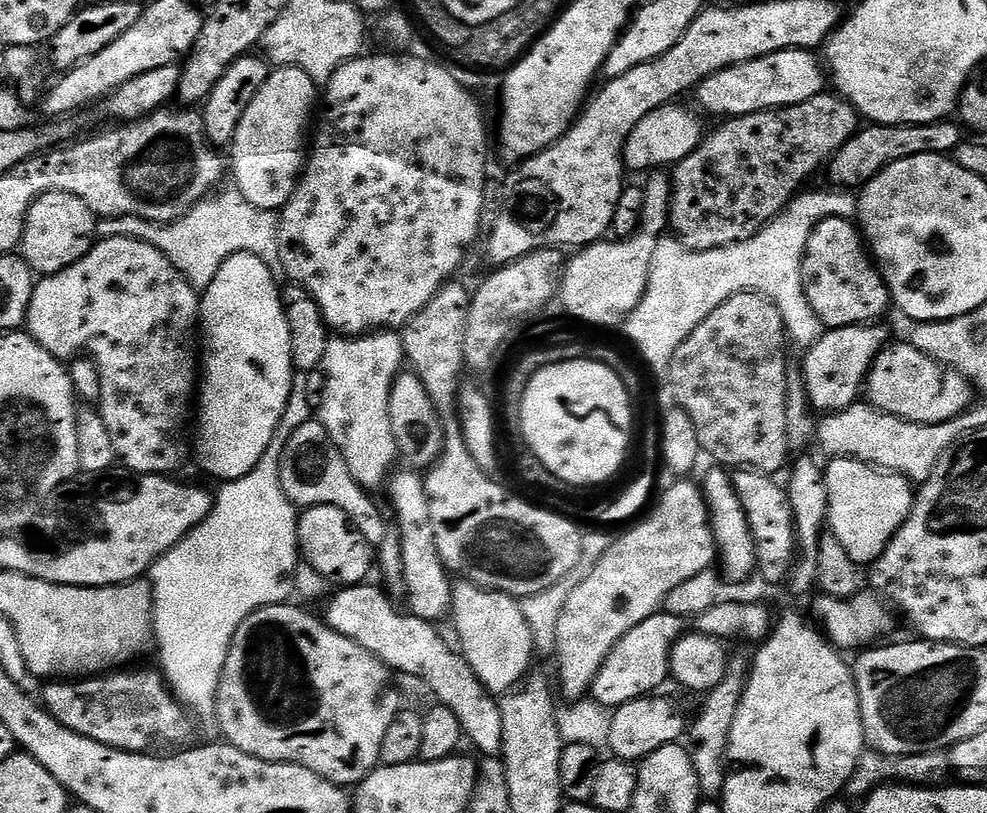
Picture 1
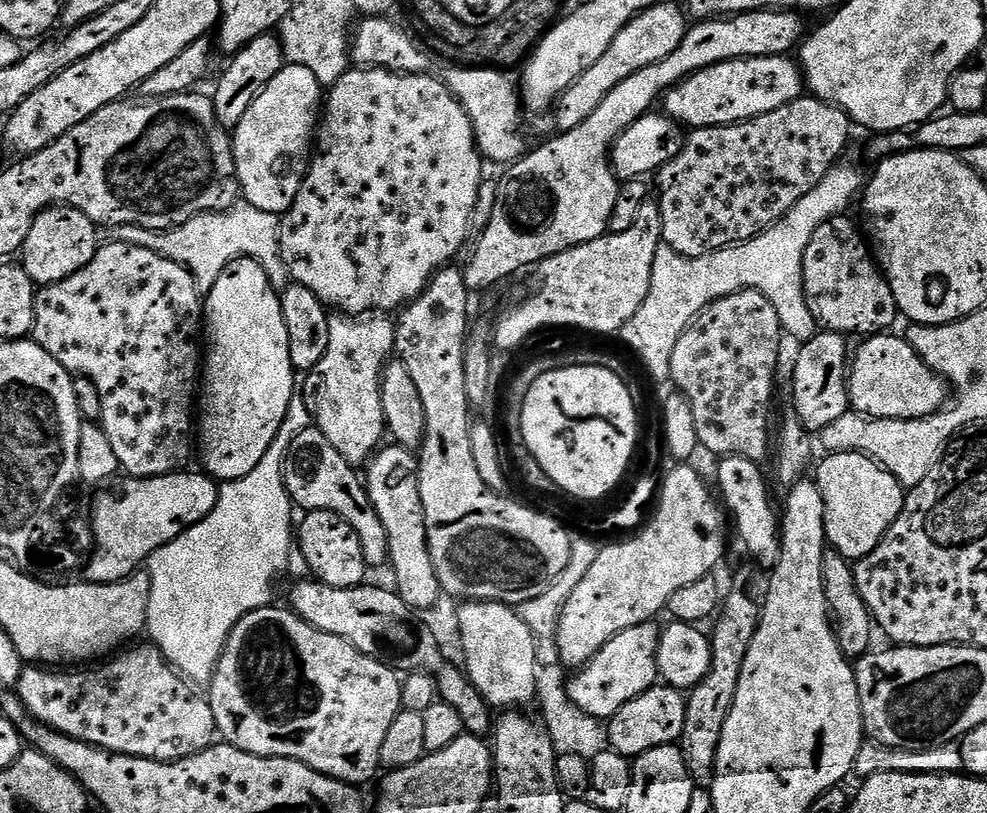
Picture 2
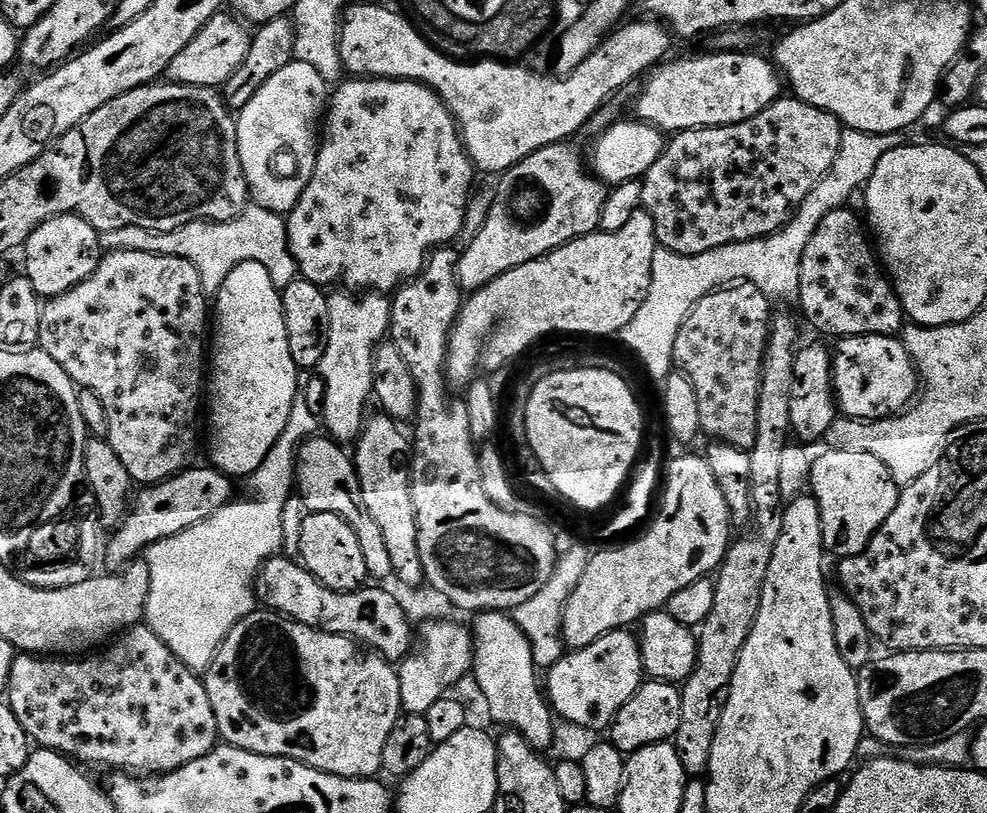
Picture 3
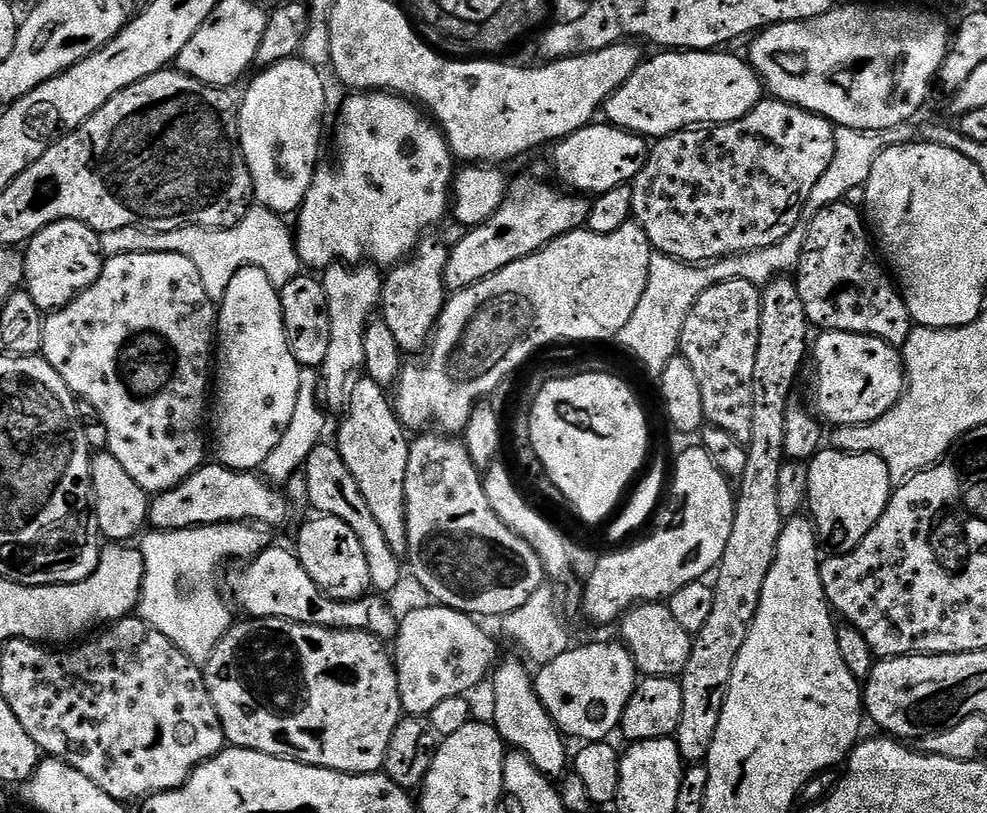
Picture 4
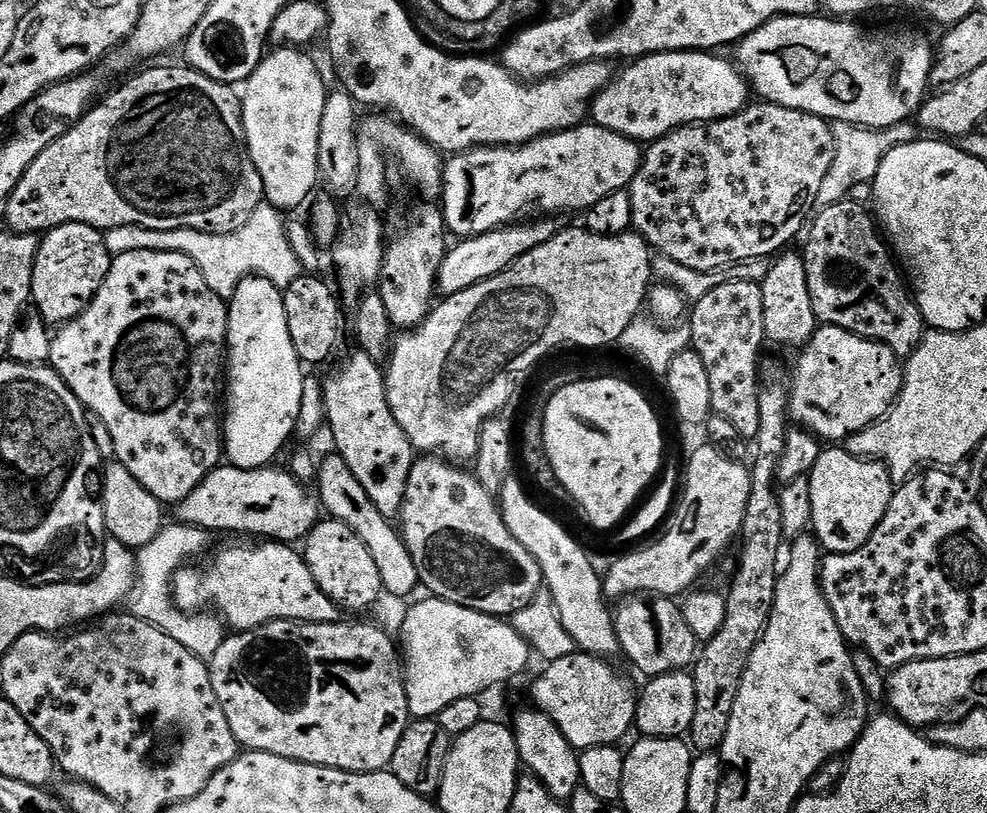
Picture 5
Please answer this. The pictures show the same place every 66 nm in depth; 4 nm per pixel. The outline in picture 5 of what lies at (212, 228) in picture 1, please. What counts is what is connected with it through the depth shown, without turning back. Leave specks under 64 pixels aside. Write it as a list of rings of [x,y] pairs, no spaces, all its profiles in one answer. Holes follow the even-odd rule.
[[[262,202],[254,214],[250,214],[250,222],[230,234],[210,234],[189,228],[178,230],[146,230],[142,226],[118,226],[104,232],[106,250],[112,256],[130,254],[130,250],[158,250],[186,254],[202,270],[202,278],[206,278],[206,286],[214,290],[214,294],[228,298],[232,291],[248,276],[261,276],[269,280],[275,288],[286,289],[302,275],[300,260],[288,245],[287,229],[281,213],[271,204]]]

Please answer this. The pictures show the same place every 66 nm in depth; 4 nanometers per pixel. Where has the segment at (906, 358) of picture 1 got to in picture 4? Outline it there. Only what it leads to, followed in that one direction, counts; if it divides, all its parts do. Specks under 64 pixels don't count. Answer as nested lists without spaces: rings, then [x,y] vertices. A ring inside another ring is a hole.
[[[821,331],[810,348],[810,360],[816,363],[816,408],[821,421],[829,420],[832,426],[865,424],[882,418],[904,396],[906,373],[901,349],[887,344],[877,336],[863,336],[853,332]]]

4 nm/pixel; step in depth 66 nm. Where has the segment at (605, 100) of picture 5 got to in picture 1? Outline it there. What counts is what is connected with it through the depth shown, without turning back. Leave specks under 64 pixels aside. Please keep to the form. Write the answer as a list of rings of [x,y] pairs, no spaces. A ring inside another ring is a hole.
[[[791,48],[718,70],[718,74],[710,74],[694,89],[694,97],[700,103],[699,111],[719,118],[731,118],[794,106],[821,95],[826,88],[826,68],[812,56],[815,55],[811,51]]]

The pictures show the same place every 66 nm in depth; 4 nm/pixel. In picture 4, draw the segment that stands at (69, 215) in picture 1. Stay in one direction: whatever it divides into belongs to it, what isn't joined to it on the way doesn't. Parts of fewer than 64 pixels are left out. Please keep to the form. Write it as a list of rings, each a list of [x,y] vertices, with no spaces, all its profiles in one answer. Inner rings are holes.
[[[63,220],[46,226],[23,249],[23,287],[34,298],[34,306],[47,314],[66,308],[77,296],[94,286],[104,269],[105,254],[100,233],[77,220]]]

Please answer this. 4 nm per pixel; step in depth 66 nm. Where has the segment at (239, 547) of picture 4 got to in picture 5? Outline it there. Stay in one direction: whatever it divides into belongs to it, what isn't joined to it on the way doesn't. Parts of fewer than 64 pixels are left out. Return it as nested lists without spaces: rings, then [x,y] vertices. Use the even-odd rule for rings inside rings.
[[[172,522],[161,528],[154,542],[136,552],[136,585],[133,586],[130,597],[131,615],[142,618],[158,630],[170,634],[174,642],[182,642],[186,650],[201,658],[210,658],[216,653],[218,646],[222,646],[226,639],[225,625],[215,615],[189,614],[177,608],[170,591],[170,581],[179,568],[189,563],[188,556],[199,557],[209,551],[208,540],[209,533],[189,524]]]

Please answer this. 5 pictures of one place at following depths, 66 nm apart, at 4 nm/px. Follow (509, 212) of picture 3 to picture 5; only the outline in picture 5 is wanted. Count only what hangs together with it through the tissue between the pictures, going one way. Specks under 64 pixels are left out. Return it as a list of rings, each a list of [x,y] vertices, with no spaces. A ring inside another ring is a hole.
[[[540,218],[537,224],[522,224],[524,222],[513,222],[496,228],[493,232],[487,232],[481,236],[469,236],[461,239],[457,246],[449,247],[444,256],[442,266],[437,270],[436,286],[441,297],[453,296],[486,278],[494,278],[502,270],[506,270],[518,257],[542,246],[552,236],[556,235],[558,225],[555,219]]]

